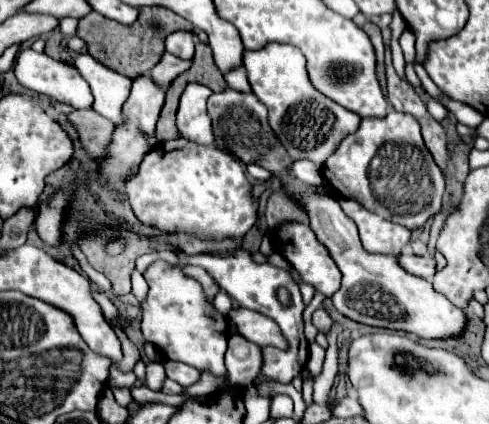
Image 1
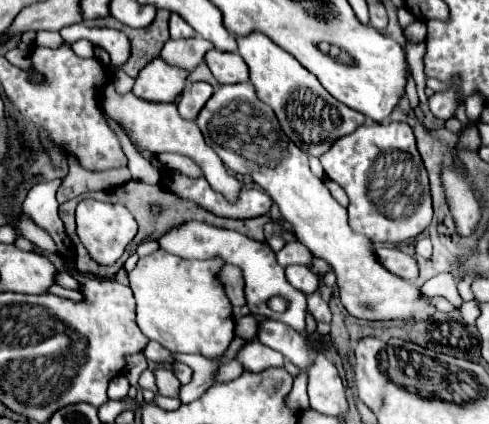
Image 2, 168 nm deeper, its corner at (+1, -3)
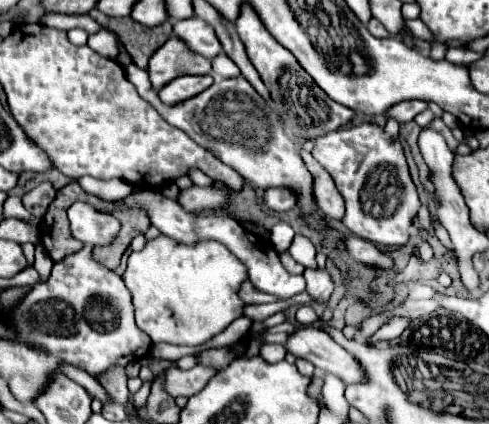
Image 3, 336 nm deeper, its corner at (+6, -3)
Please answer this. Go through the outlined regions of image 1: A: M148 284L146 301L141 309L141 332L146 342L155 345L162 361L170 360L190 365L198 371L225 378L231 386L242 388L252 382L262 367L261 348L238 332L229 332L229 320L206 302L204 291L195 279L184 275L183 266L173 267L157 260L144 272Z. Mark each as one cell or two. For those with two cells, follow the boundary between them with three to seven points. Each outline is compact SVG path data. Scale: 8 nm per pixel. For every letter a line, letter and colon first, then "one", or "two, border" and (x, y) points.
A: two, border (230, 333), (226, 340), (226, 350), (224, 353), (224, 364), (227, 370), (226, 378)

